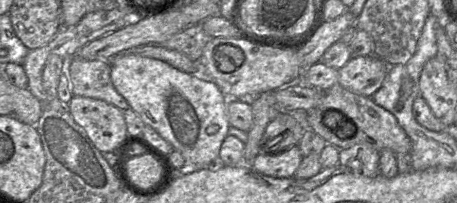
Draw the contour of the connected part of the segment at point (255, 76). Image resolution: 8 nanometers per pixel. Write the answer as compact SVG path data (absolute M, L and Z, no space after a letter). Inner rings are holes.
M238 36L237 38L212 38L203 48L201 63L205 66L211 81L219 87L226 97L247 101L250 105L251 99L266 91L276 91L288 84L303 83L303 69L301 69L298 62L297 51L253 44ZM220 45L232 45L244 53L243 63L231 73L224 73L216 66L217 60L220 60L220 50L218 47Z

